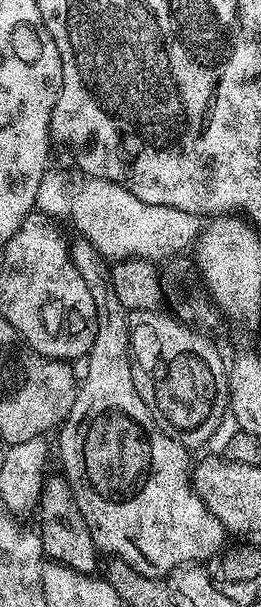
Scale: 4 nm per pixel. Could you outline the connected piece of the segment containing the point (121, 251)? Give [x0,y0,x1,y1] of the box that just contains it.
[71,178,200,261]

